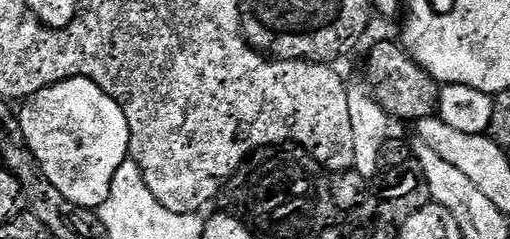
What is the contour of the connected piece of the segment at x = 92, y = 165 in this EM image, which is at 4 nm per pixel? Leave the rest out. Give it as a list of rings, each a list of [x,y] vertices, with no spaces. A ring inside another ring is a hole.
[[[71,78],[48,86],[19,107],[20,127],[42,172],[77,208],[95,211],[110,196],[114,172],[130,155],[130,128],[122,108],[89,78]]]

